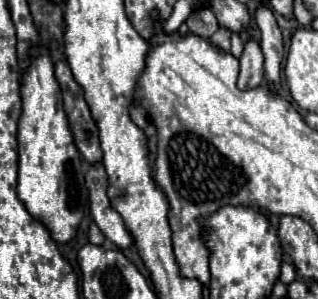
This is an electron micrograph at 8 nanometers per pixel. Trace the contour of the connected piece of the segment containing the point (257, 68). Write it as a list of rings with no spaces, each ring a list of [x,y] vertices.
[[[250,39],[244,45],[244,53],[240,57],[240,77],[238,77],[238,87],[248,89],[248,87],[258,87],[264,81],[264,55],[260,49],[260,43]]]

